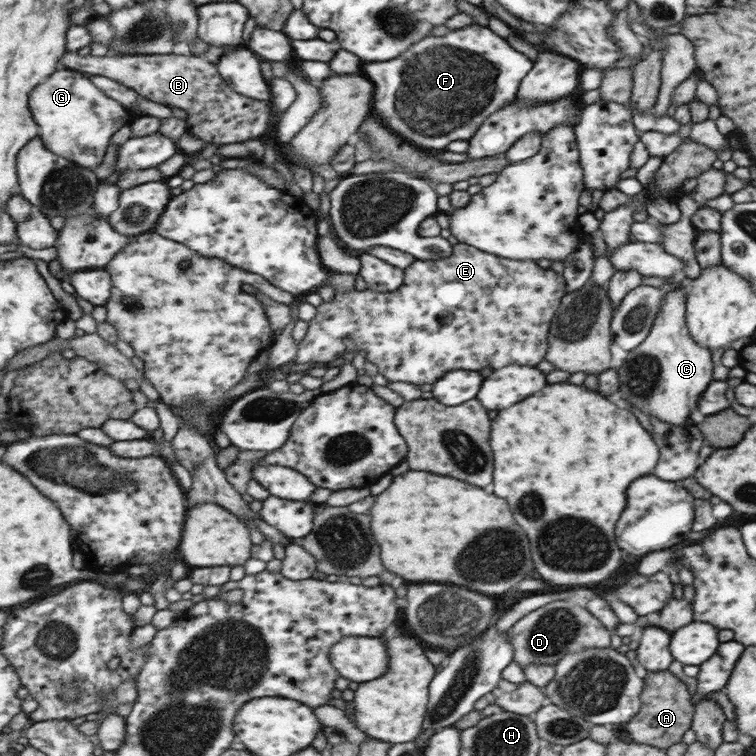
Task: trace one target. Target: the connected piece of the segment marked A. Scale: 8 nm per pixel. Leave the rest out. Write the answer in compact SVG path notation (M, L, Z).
M667 669L645 673L644 677L646 686L642 692L642 709L630 721L623 723L623 728L633 742L666 750L671 744L682 742L682 734L690 728L694 708L690 703L692 694L687 692L685 683Z

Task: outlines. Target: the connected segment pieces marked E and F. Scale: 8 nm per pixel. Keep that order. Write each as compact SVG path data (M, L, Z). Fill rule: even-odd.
M455 244L453 246L453 252L451 252L451 256L447 256L447 258L441 258L441 260L433 260L433 262L421 262L421 260L415 260L411 266L407 266L407 282L403 282L403 286L399 289L395 289L391 292L379 292L369 289L364 289L361 291L357 291L356 289L351 289L349 291L337 291L335 295L333 295L333 299L329 300L329 302L322 302L320 305L316 307L316 313L313 315L313 318L308 322L306 333L304 337L299 341L295 361L294 364L305 364L307 362L312 363L314 365L325 365L331 363L331 360L335 360L337 356L341 356L344 352L353 352L353 356L356 351L363 352L365 354L365 361L369 362L377 367L378 374L381 375L387 382L407 382L408 384L415 384L416 386L420 386L422 384L433 385L439 378L443 377L443 374L451 373L452 370L470 370L477 371L483 368L501 368L501 366L509 366L509 364L517 364L517 366L535 366L537 362L541 362L543 360L543 354L546 354L545 348L547 348L546 334L547 330L549 330L549 322L551 322L551 318L553 318L553 314L555 314L555 310L557 310L557 306L559 306L559 302L561 297L565 296L565 283L563 282L563 277L561 273L557 273L551 269L543 269L540 268L535 261L520 261L520 260L511 260L508 258L501 258L499 255L489 254L487 251L481 252L481 250L477 250L477 248L473 248L473 246L467 246L467 244Z
M477 24L451 29L441 38L425 38L423 42L411 46L407 54L399 54L399 58L393 58L389 62L367 62L361 66L365 78L371 78L371 82L375 82L375 108L372 114L383 118L383 122L387 122L387 126L391 126L395 134L407 138L407 142L415 142L415 146L435 152L439 152L439 148L445 148L453 140L468 141L487 116L514 101L518 86L529 68L531 62L523 54L515 52L503 38Z

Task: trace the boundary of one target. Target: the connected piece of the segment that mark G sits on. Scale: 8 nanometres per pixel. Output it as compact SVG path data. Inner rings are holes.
M61 68L59 72L51 74L51 78L47 78L47 82L39 84L39 90L35 90L35 94L31 94L31 112L35 114L35 122L39 122L39 126L43 128L41 138L43 138L43 142L47 142L47 148L51 152L93 169L96 169L105 160L107 150L111 149L109 144L111 144L113 134L119 132L121 126L131 125L133 122L131 110L127 106L123 106L123 103L117 102L115 98L105 94L99 86L95 86L94 80L86 73L70 68Z

